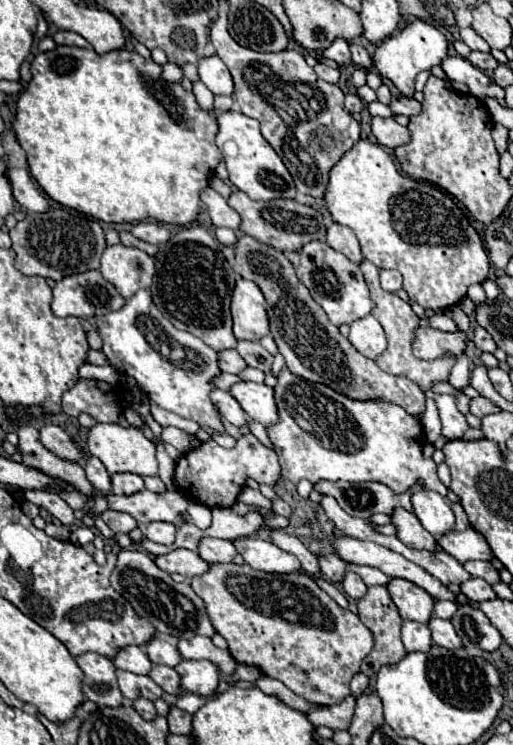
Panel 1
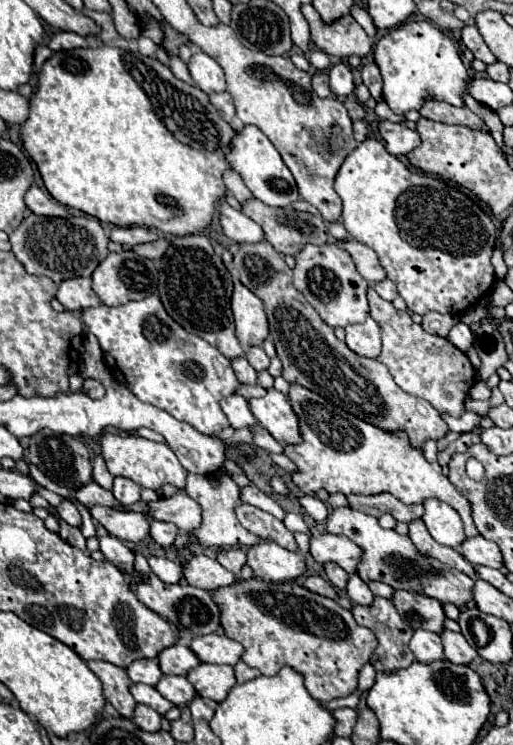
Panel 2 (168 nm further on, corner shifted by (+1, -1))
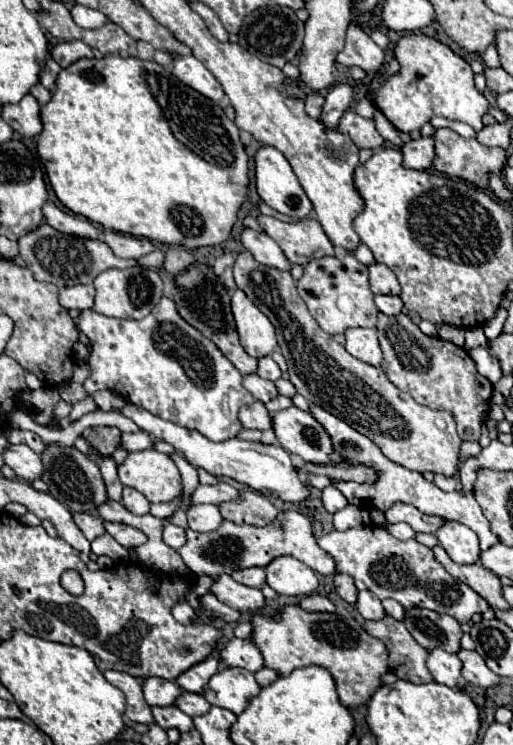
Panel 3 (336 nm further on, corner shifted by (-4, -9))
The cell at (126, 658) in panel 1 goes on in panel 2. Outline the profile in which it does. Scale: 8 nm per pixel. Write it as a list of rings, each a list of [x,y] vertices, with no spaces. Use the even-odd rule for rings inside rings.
[[[141,658],[141,660],[135,660],[135,662],[131,662],[127,666],[127,676],[133,682],[143,682],[143,684],[155,686],[163,674],[161,674],[161,670],[157,666],[157,660]]]

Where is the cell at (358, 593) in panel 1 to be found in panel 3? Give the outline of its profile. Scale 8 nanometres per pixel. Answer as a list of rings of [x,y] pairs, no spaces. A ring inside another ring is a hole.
[[[368,590],[358,592],[358,604],[356,604],[356,608],[358,608],[358,612],[360,612],[366,620],[382,620],[382,618],[386,616],[380,598],[374,596],[374,594],[370,594]]]

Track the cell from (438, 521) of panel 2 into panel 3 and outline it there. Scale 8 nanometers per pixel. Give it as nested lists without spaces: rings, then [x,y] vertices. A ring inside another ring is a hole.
[[[446,522],[436,532],[436,538],[456,564],[474,564],[480,560],[478,536],[468,526],[462,526],[458,522]]]

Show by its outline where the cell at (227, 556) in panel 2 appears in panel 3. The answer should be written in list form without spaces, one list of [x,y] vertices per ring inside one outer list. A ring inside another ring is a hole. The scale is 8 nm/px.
[[[254,568],[254,570],[238,570],[238,574],[232,574],[232,578],[244,586],[252,588],[262,588],[266,584],[266,574],[264,568]]]

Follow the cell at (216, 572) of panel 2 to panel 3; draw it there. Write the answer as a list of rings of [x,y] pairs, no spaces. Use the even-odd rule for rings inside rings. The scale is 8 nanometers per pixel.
[[[226,574],[226,578],[220,578],[218,582],[214,582],[212,592],[218,600],[222,600],[224,604],[228,604],[240,612],[258,612],[258,610],[266,608],[266,598],[258,588],[242,586],[238,582],[234,582],[228,574]]]

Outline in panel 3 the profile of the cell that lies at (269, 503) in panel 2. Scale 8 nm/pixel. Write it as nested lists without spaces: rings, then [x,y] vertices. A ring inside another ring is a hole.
[[[218,482],[212,486],[198,486],[192,496],[190,496],[190,504],[188,506],[196,506],[196,504],[222,504],[228,500],[238,498],[238,490],[234,490],[234,486],[226,484],[226,482]]]

